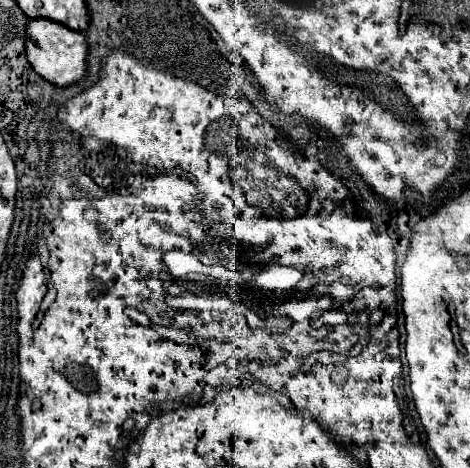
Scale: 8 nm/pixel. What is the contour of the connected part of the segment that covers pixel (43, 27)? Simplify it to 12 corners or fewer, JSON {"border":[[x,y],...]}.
{"border":[[30,19],[26,55],[56,87],[86,75],[84,33]]}

